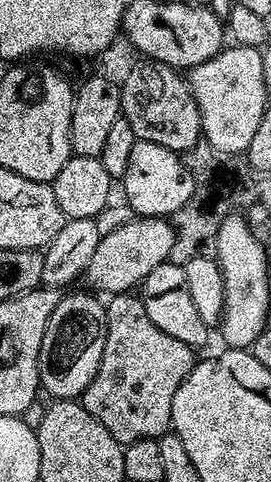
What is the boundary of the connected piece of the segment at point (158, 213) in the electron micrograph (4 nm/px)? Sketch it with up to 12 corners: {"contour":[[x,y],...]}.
{"contour":[[137,141],[123,185],[134,215],[168,219],[189,205],[178,151]]}

